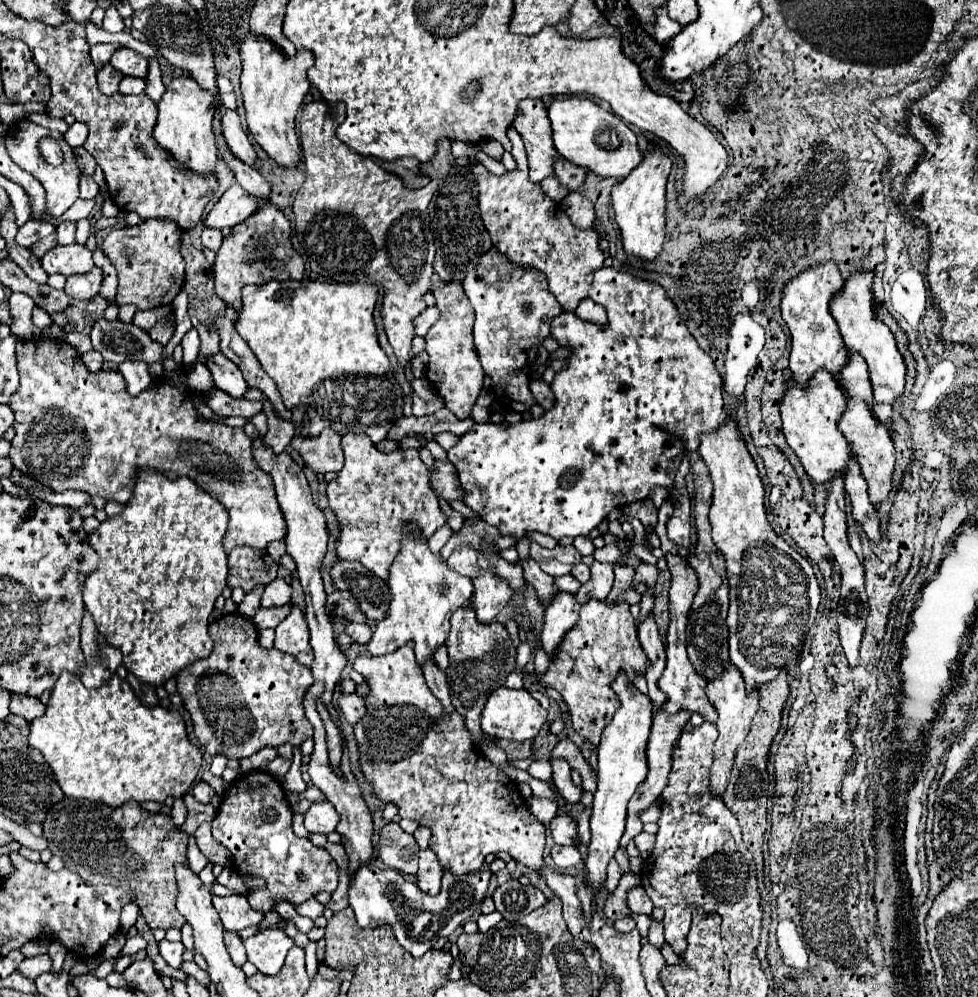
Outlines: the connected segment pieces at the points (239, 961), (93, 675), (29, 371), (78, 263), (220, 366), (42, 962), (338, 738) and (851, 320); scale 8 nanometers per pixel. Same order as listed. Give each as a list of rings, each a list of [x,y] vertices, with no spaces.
[[[224,930],[224,944],[232,956],[232,962],[240,968],[244,962],[246,962],[246,950],[244,950],[244,944],[240,940],[240,936],[236,932],[228,932]]]
[[[84,612],[80,634],[82,634],[80,646],[82,646],[84,658],[86,658],[86,668],[80,676],[80,680],[86,688],[98,688],[122,664],[122,654],[118,648],[110,646],[104,640],[104,636],[96,630],[96,624],[94,624],[90,612]]]
[[[18,340],[16,352],[20,388],[8,404],[16,414],[16,436],[10,448],[10,460],[16,470],[48,486],[54,492],[80,490],[92,496],[102,496],[106,500],[118,498],[118,502],[122,504],[126,504],[132,496],[138,468],[154,468],[158,472],[164,472],[168,478],[188,476],[202,484],[208,494],[224,496],[224,500],[228,502],[224,506],[232,516],[232,524],[228,524],[228,532],[224,536],[226,552],[236,546],[266,550],[270,542],[284,540],[286,520],[276,500],[272,478],[262,472],[252,460],[252,440],[244,434],[242,428],[200,422],[192,402],[192,394],[172,388],[166,382],[162,384],[162,378],[156,378],[154,384],[150,384],[148,392],[132,400],[132,396],[128,396],[126,392],[124,376],[120,376],[118,370],[90,372],[82,364],[80,354],[64,340]]]
[[[80,244],[56,246],[48,250],[40,262],[48,274],[64,274],[64,276],[86,274],[94,268],[92,252]]]
[[[224,354],[212,356],[212,360],[208,360],[208,370],[212,372],[216,388],[230,394],[232,398],[244,398],[244,394],[248,392],[248,386],[242,378],[240,368]]]
[[[42,954],[42,956],[34,956],[34,958],[26,958],[22,960],[22,964],[18,966],[18,972],[24,974],[26,978],[30,980],[36,980],[36,976],[48,972],[52,966],[52,960],[48,954]]]
[[[316,700],[316,708],[318,708],[318,714],[324,722],[324,728],[326,728],[326,746],[328,746],[328,756],[330,756],[330,762],[332,762],[332,768],[336,772],[340,772],[340,760],[342,760],[342,744],[344,744],[344,736],[340,734],[340,728],[336,726],[336,722],[332,720],[330,712],[326,710],[326,706]]]
[[[854,272],[844,280],[844,286],[832,296],[830,300],[830,314],[834,316],[840,334],[844,338],[844,344],[848,350],[860,352],[868,364],[870,380],[874,388],[874,414],[882,424],[890,424],[892,404],[904,390],[904,376],[906,376],[906,364],[896,348],[894,334],[890,328],[876,316],[876,302],[872,294],[872,278],[874,272]]]

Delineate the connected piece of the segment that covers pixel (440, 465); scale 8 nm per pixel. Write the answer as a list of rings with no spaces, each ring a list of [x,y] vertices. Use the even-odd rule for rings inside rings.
[[[436,460],[436,470],[432,472],[432,488],[438,496],[446,500],[456,500],[464,496],[458,476],[456,476],[456,468],[450,462]]]

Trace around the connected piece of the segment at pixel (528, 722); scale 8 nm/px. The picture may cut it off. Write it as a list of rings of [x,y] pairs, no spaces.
[[[500,686],[490,694],[482,710],[482,730],[488,736],[494,736],[498,740],[506,738],[506,740],[522,742],[522,740],[536,738],[536,734],[544,724],[546,724],[546,710],[540,706],[538,700],[530,696],[528,690],[512,690],[512,688]]]

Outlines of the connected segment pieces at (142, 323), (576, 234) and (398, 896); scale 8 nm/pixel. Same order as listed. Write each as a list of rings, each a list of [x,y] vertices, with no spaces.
[[[138,310],[136,314],[134,314],[134,324],[138,326],[138,328],[142,328],[142,330],[150,330],[152,328],[152,322],[156,322],[158,320],[158,312],[156,310]]]
[[[512,126],[508,129],[507,135],[512,143],[511,155],[516,161],[516,169],[498,176],[480,166],[472,168],[476,182],[478,182],[478,206],[480,206],[482,222],[492,236],[492,244],[500,252],[504,252],[512,262],[516,262],[520,266],[530,266],[530,268],[542,270],[550,282],[550,292],[556,296],[560,306],[564,310],[576,310],[580,300],[584,300],[588,296],[588,288],[592,284],[594,272],[604,266],[604,252],[600,250],[600,234],[594,228],[588,228],[588,230],[576,228],[570,222],[570,218],[566,216],[566,212],[554,200],[544,196],[540,184],[530,182],[524,143]]]
[[[368,862],[354,872],[348,888],[348,900],[360,928],[378,928],[390,924],[398,944],[418,958],[430,950],[438,938],[448,938],[458,926],[462,926],[474,914],[476,906],[480,908],[482,900],[486,898],[490,878],[490,870],[478,870],[464,876],[456,876],[446,870],[442,878],[442,892],[438,896],[428,896],[422,894],[414,882],[404,882],[402,872],[378,868],[374,862]]]

